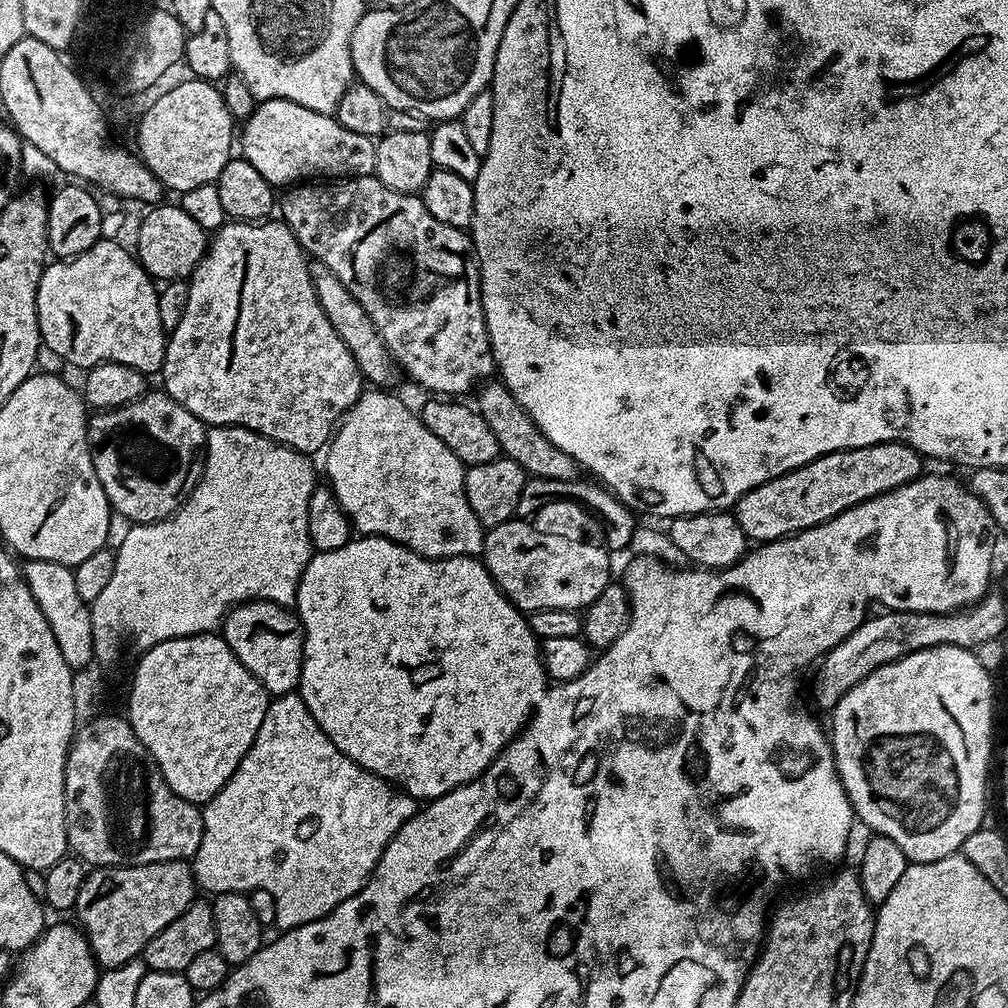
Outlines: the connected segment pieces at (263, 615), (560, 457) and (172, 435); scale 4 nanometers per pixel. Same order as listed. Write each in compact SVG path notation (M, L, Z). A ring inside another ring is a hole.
M269 600L237 604L224 617L222 635L238 662L258 678L269 697L287 696L299 689L304 665L304 629L300 627L300 617L295 611Z
M485 382L479 385L475 393L474 407L482 418L486 418L486 426L494 430L494 438L498 438L501 453L507 459L518 462L529 477L550 478L551 480L575 480L581 475L582 469L570 454L562 454L546 434L540 432L540 427L532 421L530 414L522 410L522 406L510 394L503 382ZM480 392L480 393L479 393Z
M163 390L145 391L140 399L132 404L124 404L120 408L109 408L100 410L89 419L88 422L88 447L92 450L92 461L94 462L94 470L98 474L98 482L102 486L102 490L106 494L109 505L117 513L120 512L132 524L153 524L159 520L164 520L167 516L173 516L180 509L181 504L188 499L188 495L196 488L197 482L200 480L201 474L204 473L204 454L208 442L208 434L206 425L203 420L199 420L194 414L190 414L190 410L186 410L186 406L182 406L174 398L170 398L167 392Z

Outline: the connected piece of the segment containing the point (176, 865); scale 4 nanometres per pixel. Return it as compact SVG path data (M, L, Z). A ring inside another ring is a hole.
M183 860L100 866L89 871L82 894L78 894L74 916L88 937L88 946L96 956L97 965L111 970L133 963L143 953L150 938L166 930L166 926L181 916L197 896L196 874L191 863Z

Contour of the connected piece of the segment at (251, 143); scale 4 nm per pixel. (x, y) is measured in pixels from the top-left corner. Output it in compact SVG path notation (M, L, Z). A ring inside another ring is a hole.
M262 100L257 103L256 107L248 113L243 121L244 129L238 132L238 148L242 151L243 159L250 162L250 166L254 166L254 170L258 170L258 174L262 174L262 178L266 178L266 182L273 186L295 186L301 182L311 181L313 178L351 178L354 176L370 176L376 171L376 140L370 136L362 134L354 134L354 130L346 130L346 126L339 124L335 115L326 112L315 112L306 106L298 106L298 102L290 102L289 100Z

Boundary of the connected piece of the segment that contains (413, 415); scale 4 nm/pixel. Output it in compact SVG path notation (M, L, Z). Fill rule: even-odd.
M388 390L361 391L356 405L336 425L336 431L333 432L332 439L328 441L326 451L323 453L323 456L325 455L324 472L328 475L327 487L331 488L332 493L338 498L342 510L346 510L346 514L352 519L353 529L360 536L385 536L388 540L406 546L411 552L417 552L420 556L427 556L429 560L443 560L445 556L479 557L484 551L485 529L478 522L474 510L470 510L470 502L464 493L465 465L460 463L458 457L450 450L450 446L446 446L446 442L441 442L435 434L430 434L430 430L426 430L426 426L420 421L419 415L413 409L411 412L398 397L391 396L390 393L384 391Z

